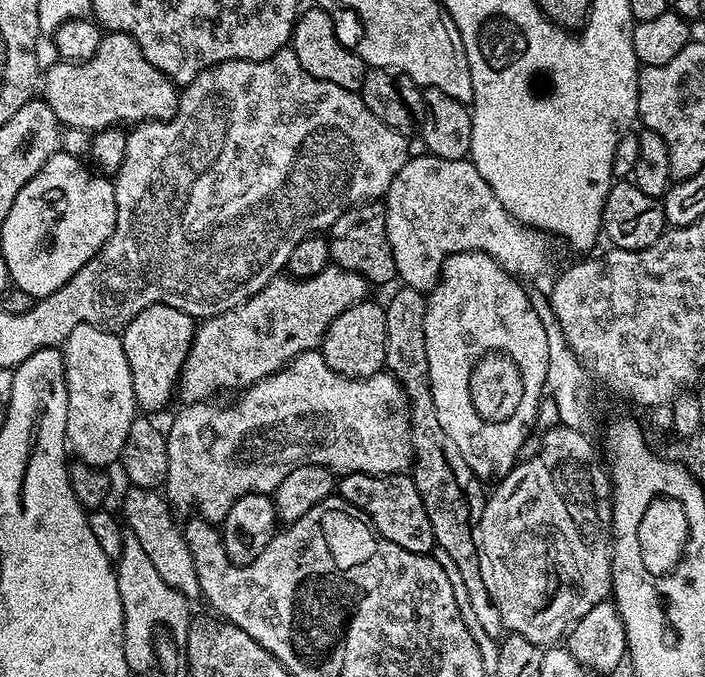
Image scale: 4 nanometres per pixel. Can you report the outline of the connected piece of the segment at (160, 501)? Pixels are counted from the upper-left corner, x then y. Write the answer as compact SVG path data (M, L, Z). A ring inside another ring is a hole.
M129 487L127 491L124 496L124 516L122 515L127 531L138 538L142 550L146 550L150 563L154 565L154 570L158 570L158 575L162 582L166 582L166 586L178 590L184 597L199 597L198 574L194 574L190 550L184 541L181 525L172 521L174 512L167 499L159 491L150 488Z

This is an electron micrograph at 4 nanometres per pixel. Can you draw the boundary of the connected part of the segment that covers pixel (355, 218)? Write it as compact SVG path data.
M380 202L358 204L337 218L332 227L327 229L328 254L335 267L360 274L371 285L386 284L395 281L396 267L393 252L386 238L386 214Z

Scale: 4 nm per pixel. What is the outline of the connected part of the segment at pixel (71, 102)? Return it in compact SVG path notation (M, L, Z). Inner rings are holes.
M104 32L96 53L89 60L62 60L48 68L48 73L42 76L42 98L54 110L64 128L80 128L89 134L100 132L104 128L117 126L135 126L146 120L169 120L176 113L178 99L177 85L172 83L158 66L150 66L146 62L146 54L130 38L130 34L121 32Z

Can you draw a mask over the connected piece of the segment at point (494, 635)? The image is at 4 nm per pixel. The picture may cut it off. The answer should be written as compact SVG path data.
M400 286L400 289L386 300L384 304L386 314L384 368L391 372L392 377L402 386L408 399L408 425L412 431L414 457L414 467L410 475L416 482L416 489L422 498L422 506L426 506L426 518L430 518L430 526L434 530L436 539L435 547L446 551L454 560L459 573L462 574L463 585L466 586L466 592L469 594L471 607L474 609L479 625L486 630L492 640L499 641L505 635L506 629L502 622L502 614L498 614L498 606L494 606L494 598L490 590L486 590L486 582L482 582L472 533L474 508L472 512L463 486L456 481L456 476L452 473L444 431L442 426L438 426L438 410L434 410L434 398L430 390L430 370L426 362L427 305L425 293L407 286Z

